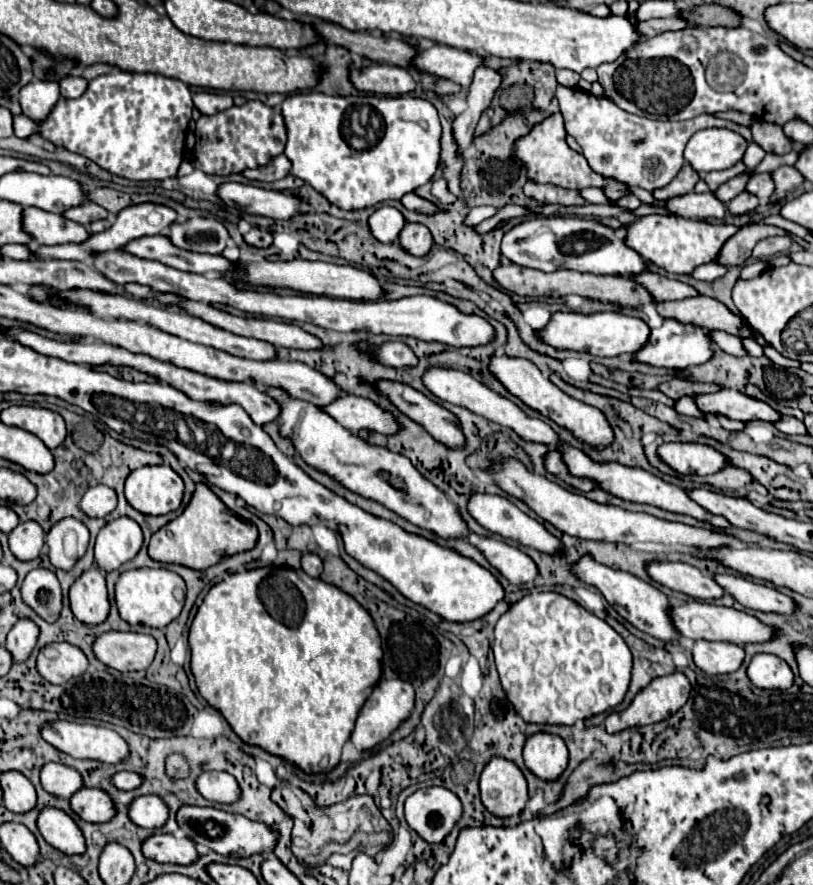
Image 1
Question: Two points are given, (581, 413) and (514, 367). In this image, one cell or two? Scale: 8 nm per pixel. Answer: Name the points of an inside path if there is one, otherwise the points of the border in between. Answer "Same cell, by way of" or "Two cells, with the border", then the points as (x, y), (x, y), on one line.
Same cell, by way of (548, 391)

